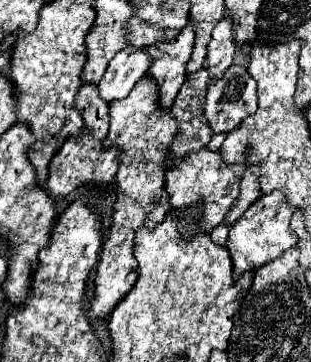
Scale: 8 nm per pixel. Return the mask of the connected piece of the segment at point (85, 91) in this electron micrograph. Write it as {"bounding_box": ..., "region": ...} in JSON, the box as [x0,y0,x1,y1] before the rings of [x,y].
{"bounding_box":[76,86,108,140],"region":[[[82,86],[76,94],[76,110],[84,120],[84,130],[94,136],[94,140],[104,140],[108,134],[108,104],[96,96],[96,86]]]}

